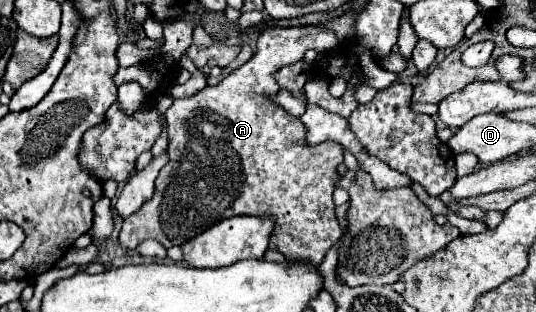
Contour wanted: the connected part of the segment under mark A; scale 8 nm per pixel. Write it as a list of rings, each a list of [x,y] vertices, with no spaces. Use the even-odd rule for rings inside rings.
[[[304,25],[266,29],[260,33],[254,57],[240,69],[232,71],[222,83],[214,87],[204,87],[192,97],[174,99],[174,103],[164,113],[170,137],[170,161],[166,167],[162,167],[156,179],[154,197],[146,201],[134,215],[124,219],[120,231],[120,245],[134,249],[144,239],[156,239],[168,249],[174,245],[182,245],[206,227],[230,215],[272,215],[275,227],[270,239],[270,249],[278,249],[286,259],[312,261],[314,265],[322,263],[318,261],[318,257],[324,257],[328,247],[332,247],[334,241],[342,237],[342,229],[334,215],[332,193],[336,189],[336,181],[340,179],[336,167],[342,163],[344,149],[334,141],[310,147],[310,143],[306,143],[306,127],[302,127],[302,121],[286,113],[282,107],[276,107],[266,95],[278,91],[278,85],[272,77],[274,71],[288,63],[300,61],[304,57],[304,51],[308,49],[328,51],[336,43],[338,39],[334,31],[326,27]]]

